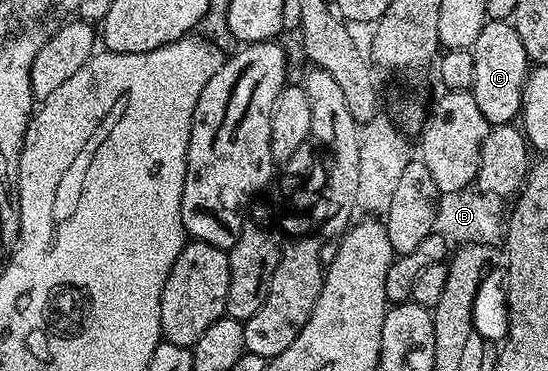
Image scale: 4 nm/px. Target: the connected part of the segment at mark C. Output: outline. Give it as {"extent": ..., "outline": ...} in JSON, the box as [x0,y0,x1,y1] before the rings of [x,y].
{"extent":[471,20,531,126],"outline":[[[489,20],[483,26],[483,30],[479,30],[479,38],[475,38],[471,51],[475,62],[475,78],[471,91],[475,102],[479,102],[479,110],[483,110],[483,118],[487,118],[493,126],[516,121],[521,115],[525,77],[531,71],[531,61],[527,50],[523,50],[523,42],[519,38],[517,29],[509,20]]]}

